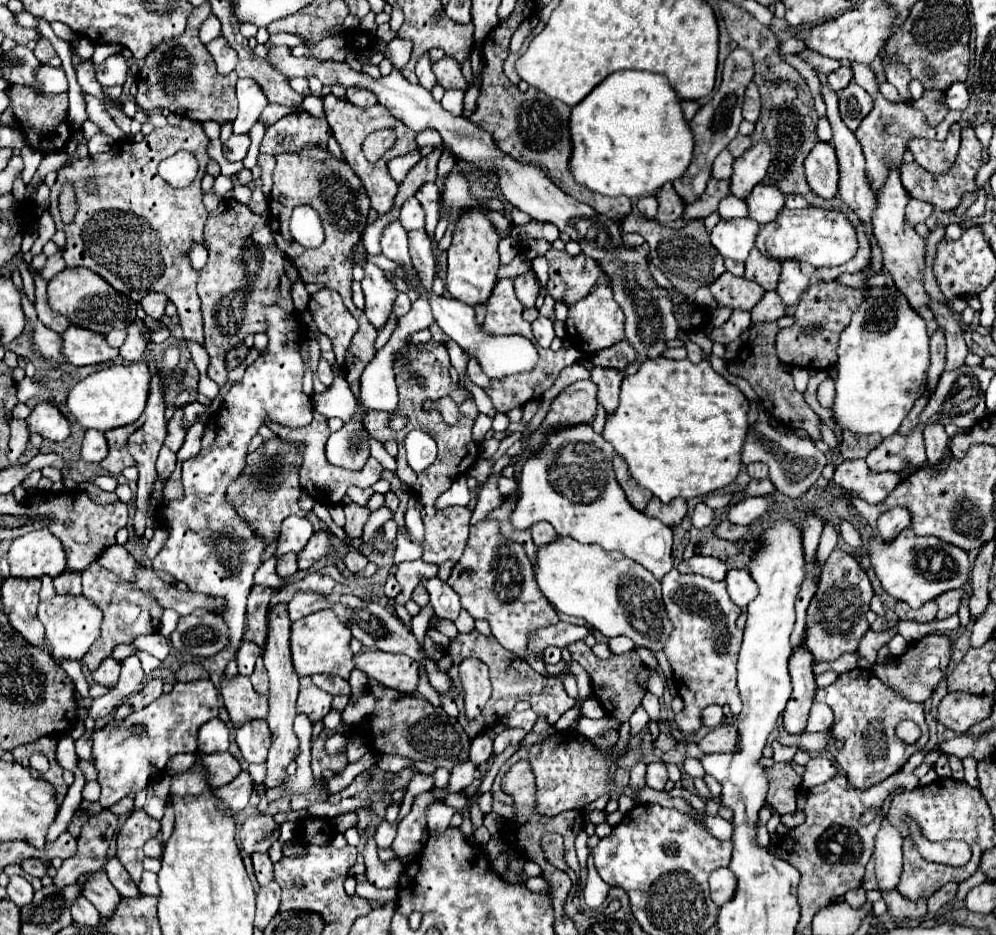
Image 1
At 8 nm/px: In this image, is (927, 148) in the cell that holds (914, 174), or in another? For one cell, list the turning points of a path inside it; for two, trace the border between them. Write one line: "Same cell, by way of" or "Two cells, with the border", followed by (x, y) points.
Two cells, with the border (915, 161), (931, 173), (947, 172), (958, 155), (962, 129)

